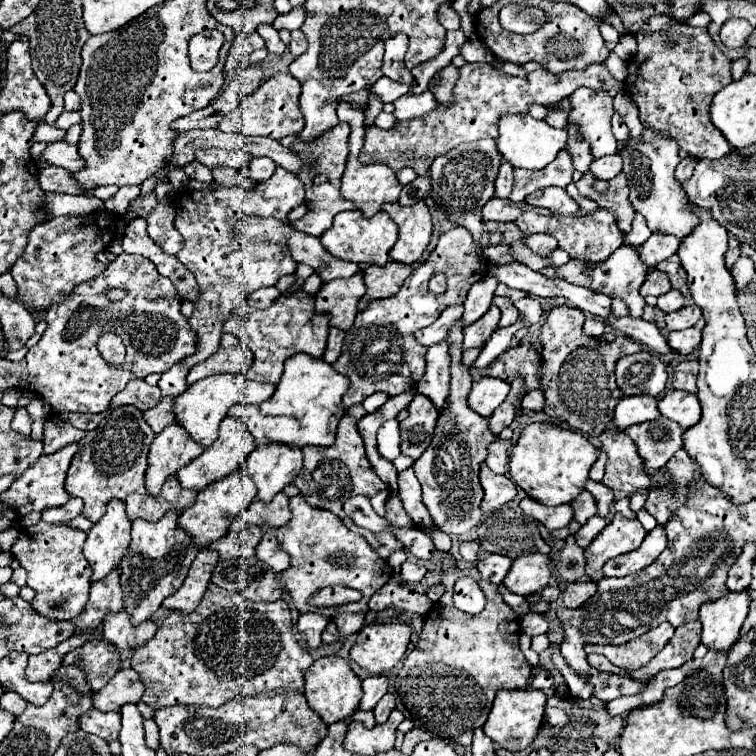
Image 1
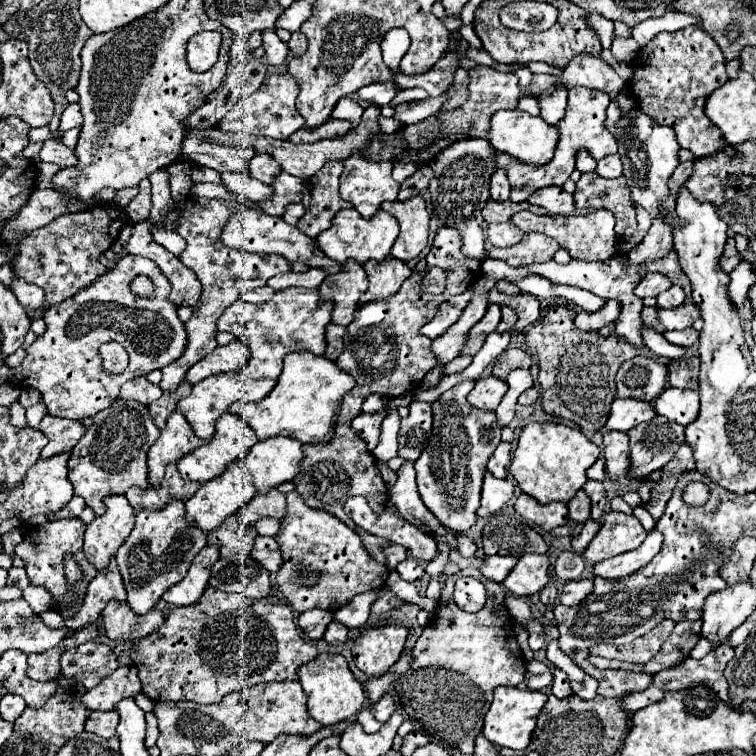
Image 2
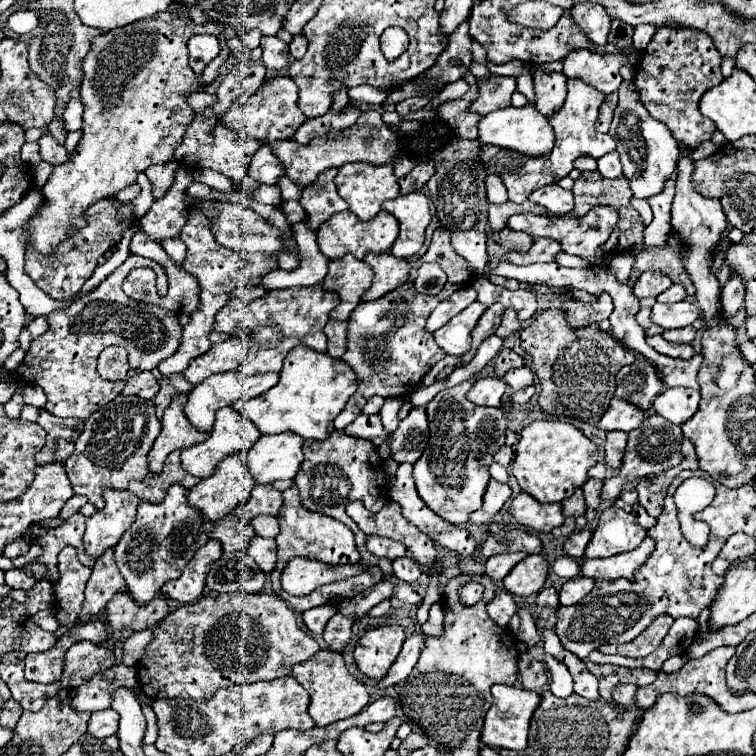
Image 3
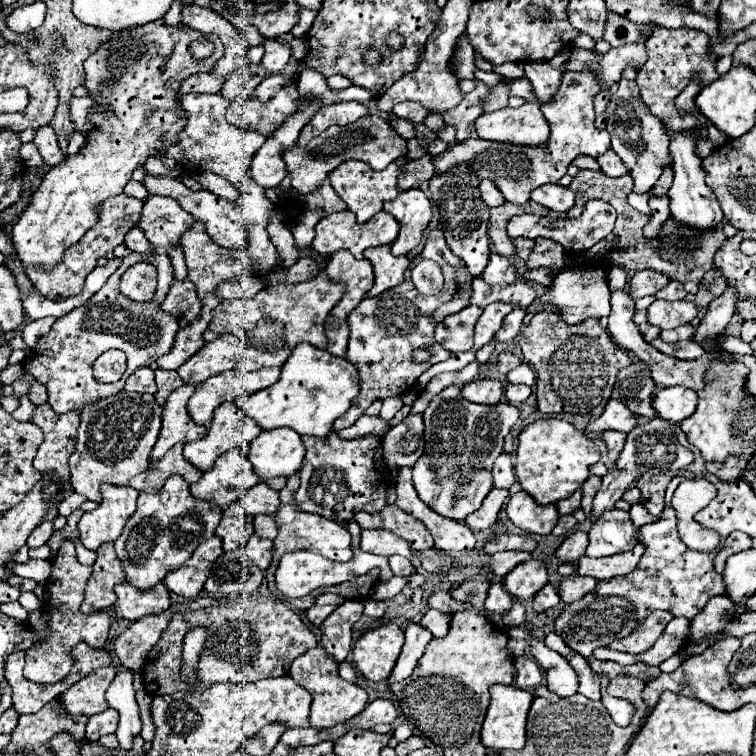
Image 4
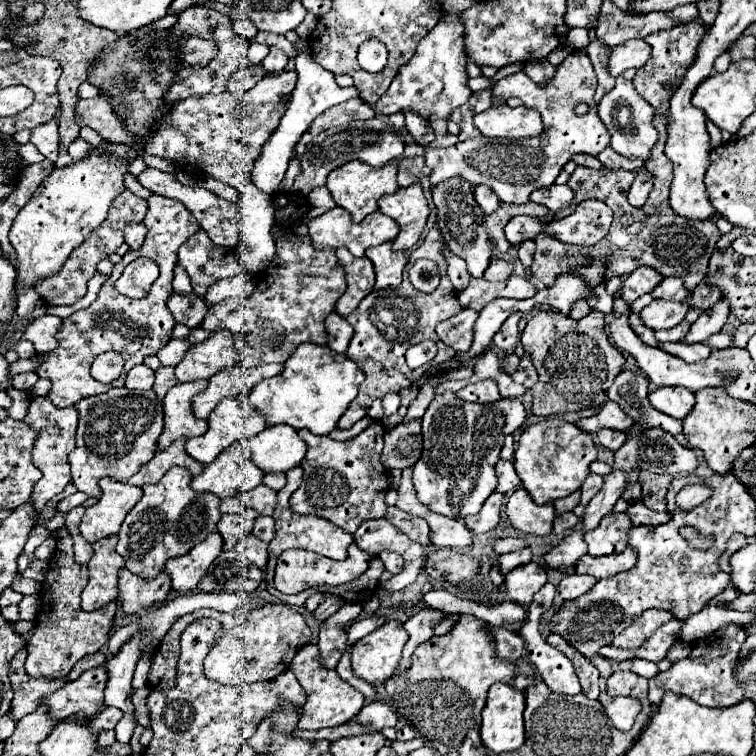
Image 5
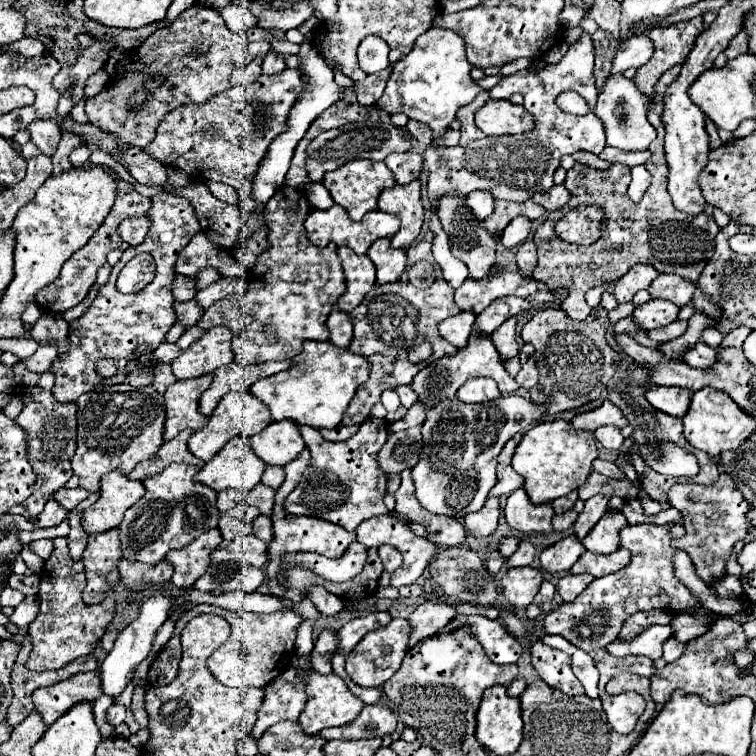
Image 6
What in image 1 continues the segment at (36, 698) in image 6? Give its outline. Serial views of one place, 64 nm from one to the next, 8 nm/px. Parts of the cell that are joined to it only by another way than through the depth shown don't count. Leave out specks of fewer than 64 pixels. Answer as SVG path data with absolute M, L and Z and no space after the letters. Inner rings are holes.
M122 668L116 676L100 690L92 694L92 706L96 710L120 710L126 702L138 702L142 698L144 684L136 676L136 670Z

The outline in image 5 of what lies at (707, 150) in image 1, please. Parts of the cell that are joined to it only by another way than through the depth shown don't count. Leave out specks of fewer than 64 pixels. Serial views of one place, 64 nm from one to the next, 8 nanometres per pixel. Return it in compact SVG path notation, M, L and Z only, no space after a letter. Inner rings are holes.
M692 20L692 22L686 22L686 24L678 24L678 26L670 28L670 30L660 30L660 32L648 34L644 38L652 46L652 54L650 54L650 60L636 72L632 82L634 82L636 90L638 90L638 94L648 104L652 104L658 114L668 114L668 100L672 96L672 90L664 90L662 86L668 80L674 80L674 86L680 84L682 74L692 64L692 60L696 56L696 48L698 48L704 34L706 34L706 28L700 24L700 20Z

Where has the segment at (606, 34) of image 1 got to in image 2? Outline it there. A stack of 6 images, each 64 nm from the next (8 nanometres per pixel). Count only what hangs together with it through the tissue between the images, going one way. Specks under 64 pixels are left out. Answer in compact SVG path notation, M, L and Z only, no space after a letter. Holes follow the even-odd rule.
M590 12L590 14L586 14L586 24L598 34L602 48L610 48L612 38L614 38L614 22L600 16L598 12Z

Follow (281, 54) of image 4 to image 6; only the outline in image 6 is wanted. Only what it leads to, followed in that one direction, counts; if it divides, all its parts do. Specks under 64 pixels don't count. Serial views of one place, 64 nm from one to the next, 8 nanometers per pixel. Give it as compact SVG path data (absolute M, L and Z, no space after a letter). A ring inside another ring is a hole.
M274 52L266 54L266 58L262 60L262 74L270 76L270 74L278 74L278 72L282 72L282 70L286 70L284 58L282 58L280 54L274 54Z

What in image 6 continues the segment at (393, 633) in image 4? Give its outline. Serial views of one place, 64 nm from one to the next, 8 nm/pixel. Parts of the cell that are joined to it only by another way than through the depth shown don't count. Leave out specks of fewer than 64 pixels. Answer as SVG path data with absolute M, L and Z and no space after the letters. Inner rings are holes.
M394 618L386 628L368 632L350 652L346 658L346 672L348 676L364 688L380 688L388 678L394 676L394 672L400 668L404 654L408 652L408 640L410 640L412 628L408 620L404 618Z

